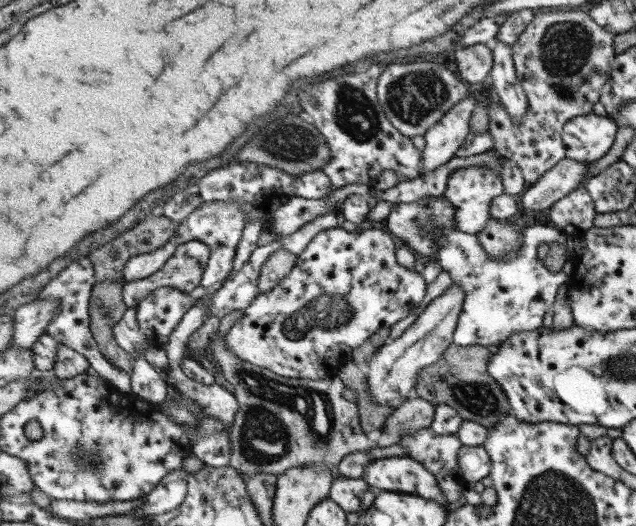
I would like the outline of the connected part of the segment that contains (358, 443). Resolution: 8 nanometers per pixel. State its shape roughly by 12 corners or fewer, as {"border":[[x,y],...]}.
{"border":[[214,332],[231,466],[334,467],[377,442],[339,377],[287,378]]}

